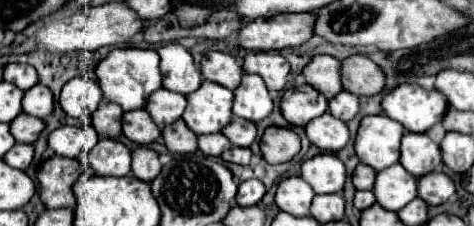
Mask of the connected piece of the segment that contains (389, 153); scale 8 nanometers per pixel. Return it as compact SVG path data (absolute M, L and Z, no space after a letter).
M388 115L364 117L354 141L356 155L374 171L382 171L400 159L402 135L404 127Z

